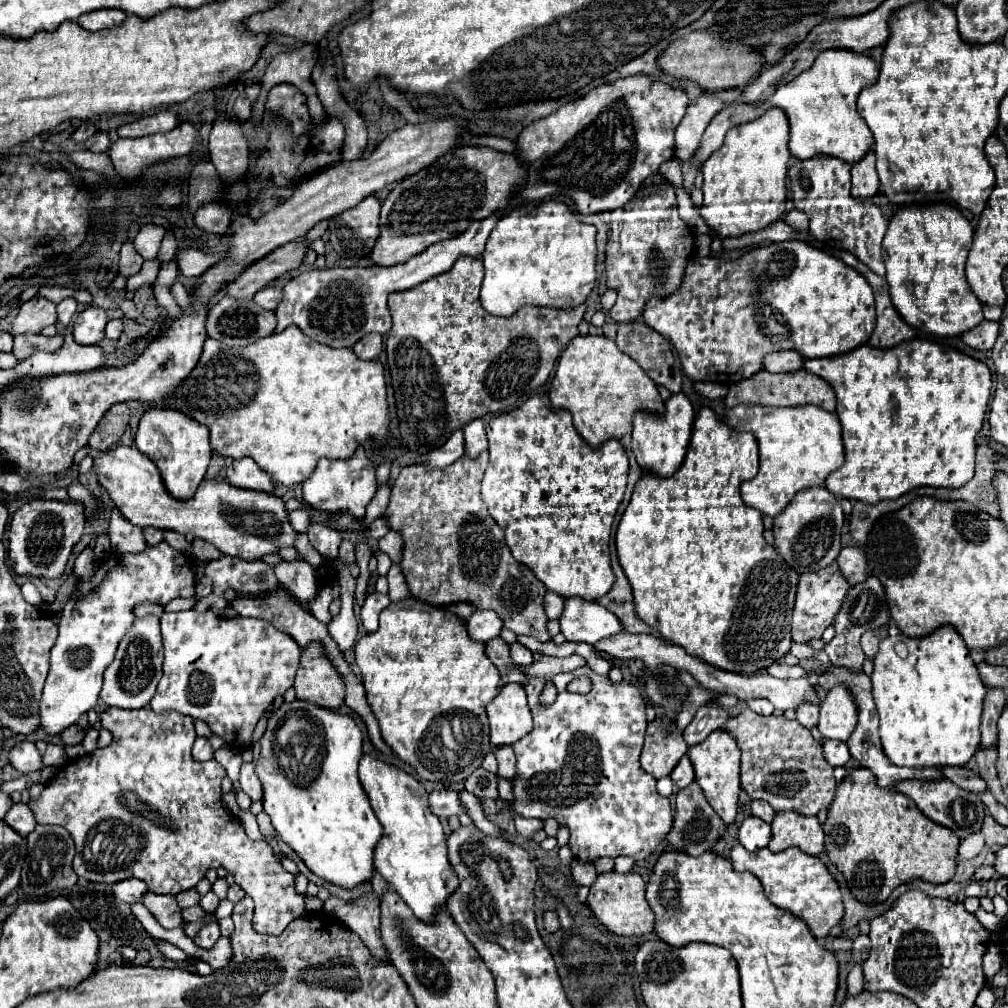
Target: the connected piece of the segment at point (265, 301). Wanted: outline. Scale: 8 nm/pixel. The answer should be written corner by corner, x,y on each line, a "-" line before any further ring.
272,285
260,289
260,291
254,295
254,301
256,301
262,309
276,309
276,305
280,303
280,299
282,299
282,289
272,287

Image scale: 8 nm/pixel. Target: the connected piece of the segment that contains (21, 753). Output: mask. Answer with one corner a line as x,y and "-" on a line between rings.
30,741
16,743
8,749
8,761
10,765
20,773
32,773
42,769
42,755
38,753
36,745

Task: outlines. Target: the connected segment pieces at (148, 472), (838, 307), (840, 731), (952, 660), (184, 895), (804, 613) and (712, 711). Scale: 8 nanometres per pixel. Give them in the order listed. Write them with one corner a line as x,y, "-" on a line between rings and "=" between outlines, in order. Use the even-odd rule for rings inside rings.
120,445
112,451
106,451
106,453
100,453
100,451
90,448
89,455
94,457
94,465
98,467
98,477
100,477
102,487
110,493
110,497
116,503
116,507
120,509
120,513
138,527
152,525
152,527
170,529
170,531
176,531
176,533
182,533
182,535
192,533
194,537
200,537
200,539
212,543
224,555
244,557
246,561
258,561
264,555
278,553
280,547
294,547
294,543
298,539
298,533
290,525
288,509
286,509
284,501
280,497
276,497
274,493
256,493
256,491
232,487
226,481
204,479
194,497
176,499
164,487
164,481
162,481
162,475
158,471
158,467
144,453
140,453
136,447
=
788,239
754,247
738,259
696,257
688,261
678,291
666,299
652,297
642,319
674,345
688,379
734,385
764,371
764,357
772,351
794,349
814,359
864,345
876,325
876,307
872,287
856,269
800,239
=
836,685
828,691
826,699
820,703
818,731
822,739
846,741
856,725
856,705
844,685
=
942,625
928,637
906,637
896,635
880,643
880,651
874,659
872,671
872,693
880,715
880,737
886,757
898,767
946,767
966,765
980,745
980,715
982,699
986,695
976,673
976,663
970,657
964,639
952,625
-
904,641
908,645
908,657
902,659
894,651
894,645
=
193,888
176,895
176,900
180,908
189,908
198,905
200,895
196,889
=
836,563
828,565
826,569
818,573
804,573
798,581
798,591
796,591
796,603
794,603
794,613
792,613
792,639
798,643
820,639
824,629
832,625
834,615
838,613
848,589
850,585
840,575
=
702,705
692,723
684,729
684,741
688,745
696,745
700,741
704,741
714,729
720,729
728,723
730,719
730,713
722,707
716,707
716,705

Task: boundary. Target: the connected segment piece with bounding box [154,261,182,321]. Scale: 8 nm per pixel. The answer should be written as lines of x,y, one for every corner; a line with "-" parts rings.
168,261
168,263
162,263
162,267
158,271
158,277
154,281
154,297
162,305
168,305
166,321
176,319
176,317
182,315
182,309
180,309
180,305
176,303
176,299
172,295
172,285
174,285
176,277
178,277
178,265
174,261

